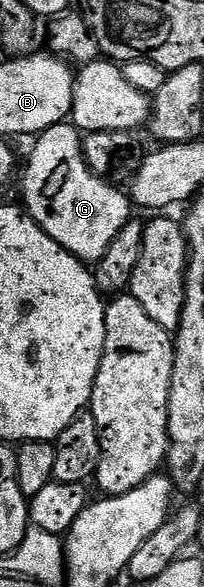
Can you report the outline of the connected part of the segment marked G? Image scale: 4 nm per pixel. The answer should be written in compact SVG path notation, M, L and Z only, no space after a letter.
M63 122L38 134L25 171L26 212L63 249L84 263L97 263L109 243L132 218L133 203L110 182L101 180L85 163L80 130Z

